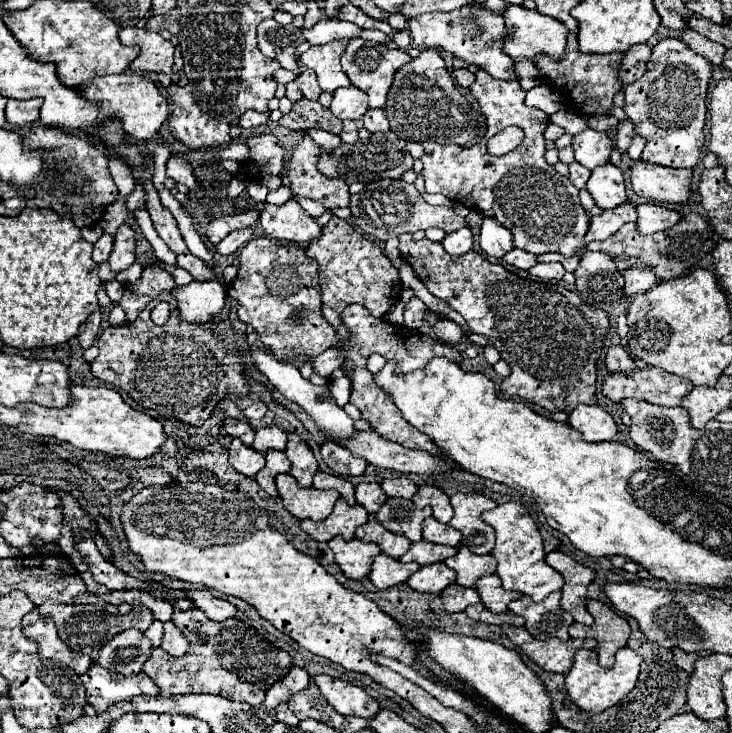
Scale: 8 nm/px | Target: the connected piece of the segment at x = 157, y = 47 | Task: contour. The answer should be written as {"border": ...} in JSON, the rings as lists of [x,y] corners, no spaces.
{"border":[[[132,26],[132,28],[120,30],[120,42],[140,46],[140,54],[130,64],[130,70],[134,70],[134,72],[164,72],[168,76],[172,74],[174,46],[172,46],[172,42],[164,40],[160,34]]]}

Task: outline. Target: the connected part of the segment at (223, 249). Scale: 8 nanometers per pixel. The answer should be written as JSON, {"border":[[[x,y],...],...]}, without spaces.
{"border":[[[242,228],[242,230],[236,230],[232,234],[228,234],[218,246],[216,246],[216,252],[220,254],[234,254],[238,248],[242,248],[246,242],[252,240],[252,228]]]}

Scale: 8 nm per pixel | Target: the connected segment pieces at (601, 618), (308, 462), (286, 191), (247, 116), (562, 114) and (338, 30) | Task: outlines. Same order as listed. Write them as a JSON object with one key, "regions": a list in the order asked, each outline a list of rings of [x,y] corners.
{"regions":[[[[588,600],[588,612],[594,616],[594,624],[584,626],[580,622],[574,622],[570,626],[570,636],[598,640],[596,652],[600,666],[612,668],[616,652],[624,648],[630,638],[630,624],[600,600]]],[[[288,434],[286,456],[292,462],[290,474],[296,478],[296,482],[302,488],[310,488],[312,486],[312,478],[318,472],[318,462],[316,462],[310,446],[298,434]]],[[[282,185],[278,190],[268,193],[266,203],[282,205],[290,199],[294,199],[291,189],[288,186]]],[[[248,110],[240,116],[238,120],[238,126],[240,128],[256,128],[256,126],[262,126],[268,122],[268,114],[260,114],[260,112],[254,112],[254,110]]],[[[562,108],[562,110],[558,110],[556,114],[552,114],[552,116],[550,116],[550,122],[562,126],[562,128],[564,128],[568,134],[572,134],[572,136],[574,136],[574,134],[580,134],[582,130],[588,128],[586,120],[584,120],[580,114],[570,112],[568,108]]],[[[322,18],[314,28],[302,28],[302,36],[310,44],[328,44],[330,40],[340,40],[340,38],[356,38],[360,34],[360,28],[350,22],[342,20],[330,20]]]]}

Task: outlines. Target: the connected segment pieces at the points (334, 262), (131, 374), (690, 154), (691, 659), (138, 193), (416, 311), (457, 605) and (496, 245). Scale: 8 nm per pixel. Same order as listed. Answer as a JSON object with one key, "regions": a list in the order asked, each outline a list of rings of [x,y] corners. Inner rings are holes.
{"regions":[[[[336,216],[330,218],[326,228],[322,228],[322,236],[314,240],[306,248],[306,256],[318,262],[320,272],[320,288],[322,288],[322,314],[332,324],[336,334],[344,338],[344,326],[340,322],[340,314],[350,304],[362,304],[372,312],[372,316],[384,316],[400,298],[400,278],[398,270],[390,264],[390,260],[382,254],[380,246],[372,240],[358,234],[346,220]]],[[[160,292],[152,302],[148,302],[148,306],[134,322],[104,328],[98,338],[98,348],[100,354],[90,364],[90,372],[96,378],[122,388],[144,410],[152,410],[164,418],[182,420],[190,426],[202,426],[216,408],[216,404],[226,396],[238,400],[252,394],[252,388],[244,376],[244,352],[240,352],[240,348],[232,348],[232,344],[224,344],[224,340],[220,340],[220,336],[216,336],[216,332],[208,328],[208,324],[188,324],[186,320],[180,320],[180,314],[176,312],[176,300],[172,300],[172,292]],[[162,300],[170,302],[172,314],[164,326],[156,326],[150,320],[150,312]]],[[[666,38],[652,48],[646,74],[624,86],[624,112],[632,120],[636,134],[646,140],[642,160],[670,168],[694,168],[704,150],[704,120],[706,120],[706,90],[712,76],[712,64],[692,52],[682,40]]],[[[676,648],[676,650],[672,650],[672,652],[674,652],[674,658],[676,658],[676,664],[678,664],[682,670],[686,670],[688,674],[692,674],[694,662],[700,658],[700,654],[696,654],[696,652],[684,652],[684,650],[680,650],[680,648]]],[[[136,186],[134,192],[126,198],[126,206],[130,212],[134,212],[136,208],[144,208],[144,188]]],[[[412,298],[406,306],[404,306],[404,324],[408,328],[420,328],[422,326],[422,318],[424,318],[426,306],[420,298]]],[[[450,584],[442,594],[440,594],[444,608],[448,612],[464,612],[466,606],[480,602],[480,596],[474,588],[464,588],[460,584]]],[[[484,218],[478,242],[480,242],[480,248],[484,250],[484,254],[488,254],[490,258],[498,258],[498,260],[514,248],[512,232],[506,230],[502,224],[498,224],[492,218]]]]}

